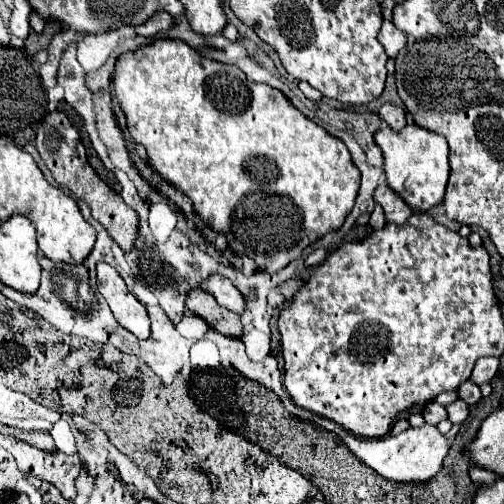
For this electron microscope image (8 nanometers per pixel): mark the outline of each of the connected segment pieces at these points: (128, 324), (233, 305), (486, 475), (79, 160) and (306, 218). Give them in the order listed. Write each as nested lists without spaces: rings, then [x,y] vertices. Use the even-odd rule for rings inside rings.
[[[104,262],[96,264],[96,272],[98,272],[98,292],[108,302],[116,320],[134,336],[148,338],[150,336],[148,312],[144,304],[134,294],[128,292],[128,286],[122,280],[122,276]]]
[[[210,274],[208,290],[216,298],[216,302],[236,314],[244,312],[244,296],[232,286],[232,282],[220,274]]]
[[[470,466],[470,478],[472,478],[472,482],[474,484],[492,484],[494,480],[496,480],[496,474],[494,472],[490,472],[490,470],[484,470],[484,468],[480,468],[480,466]]]
[[[52,112],[46,116],[46,120],[42,122],[42,126],[38,128],[38,134],[36,134],[36,150],[38,150],[40,158],[44,160],[44,164],[48,166],[48,170],[52,172],[54,180],[60,186],[68,188],[78,198],[82,198],[90,206],[92,216],[108,230],[108,234],[118,242],[118,246],[124,252],[130,252],[132,244],[136,240],[136,232],[138,232],[138,214],[104,180],[98,178],[94,168],[88,164],[86,150],[84,150],[84,144],[80,142],[78,130],[72,128],[72,124],[64,112]]]
[[[156,40],[148,46],[138,48],[136,52],[126,52],[118,58],[116,62],[116,70],[114,70],[114,78],[112,78],[112,88],[114,94],[120,98],[122,110],[126,114],[128,120],[128,130],[130,136],[136,144],[142,144],[146,148],[148,154],[148,162],[150,166],[170,184],[174,184],[178,190],[182,190],[194,204],[194,210],[198,212],[198,216],[212,226],[218,232],[224,232],[228,238],[230,248],[240,254],[240,256],[248,256],[256,262],[256,266],[264,272],[280,272],[282,268],[286,268],[290,262],[294,262],[296,258],[302,256],[302,252],[312,246],[316,240],[320,240],[322,236],[326,236],[332,230],[338,230],[346,216],[352,212],[354,208],[354,198],[358,196],[358,168],[354,166],[350,152],[346,150],[346,146],[330,136],[324,128],[320,128],[318,124],[314,124],[310,118],[306,118],[290,100],[288,96],[284,96],[280,90],[270,88],[266,84],[256,84],[250,82],[246,78],[246,74],[232,64],[222,64],[210,58],[200,56],[194,48],[190,48],[186,42],[182,40]]]

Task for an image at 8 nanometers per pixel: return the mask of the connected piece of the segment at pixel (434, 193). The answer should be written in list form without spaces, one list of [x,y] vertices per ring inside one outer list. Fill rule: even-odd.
[[[408,124],[400,132],[388,130],[388,126],[384,126],[374,134],[374,140],[384,154],[384,174],[388,186],[398,196],[402,196],[408,206],[412,206],[414,210],[430,210],[444,200],[450,170],[448,142],[444,136],[420,128],[418,124]]]

